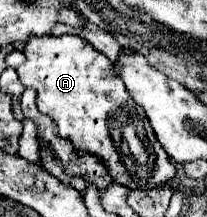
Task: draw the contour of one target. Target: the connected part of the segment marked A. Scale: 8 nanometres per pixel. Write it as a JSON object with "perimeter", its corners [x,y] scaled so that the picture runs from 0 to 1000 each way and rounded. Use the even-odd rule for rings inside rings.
{"perimeter":[[[232,161],[145,171],[116,253],[126,290],[87,309],[106,392],[174,410],[184,512],[232,530],[271,567],[280,622],[300,641],[329,641],[357,668],[367,705],[464,714],[512,760],[531,816],[609,871],[725,880],[850,825],[850,751],[821,742],[812,705],[792,705],[725,594],[705,594],[696,631],[696,687],[725,714],[705,779],[686,779],[676,760],[638,770],[647,714],[599,714],[599,696],[560,677],[560,650],[541,641],[551,604],[589,604],[609,576],[715,576],[715,548],[618,438],[609,392],[541,346],[541,290],[512,253],[464,235],[415,180],[377,161],[300,161],[290,180]],[[763,806],[783,834],[734,843],[763,825]]]}

